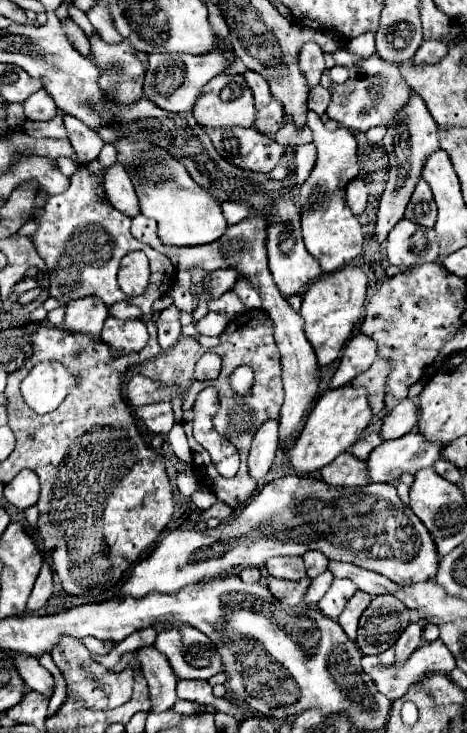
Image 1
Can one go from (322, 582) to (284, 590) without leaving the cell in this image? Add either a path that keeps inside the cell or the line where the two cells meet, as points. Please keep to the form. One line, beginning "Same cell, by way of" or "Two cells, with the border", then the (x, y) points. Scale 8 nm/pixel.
Two cells, with the border (301, 606), (302, 601), (304, 600), (304, 595), (306, 594), (308, 587), (310, 586), (311, 580)

